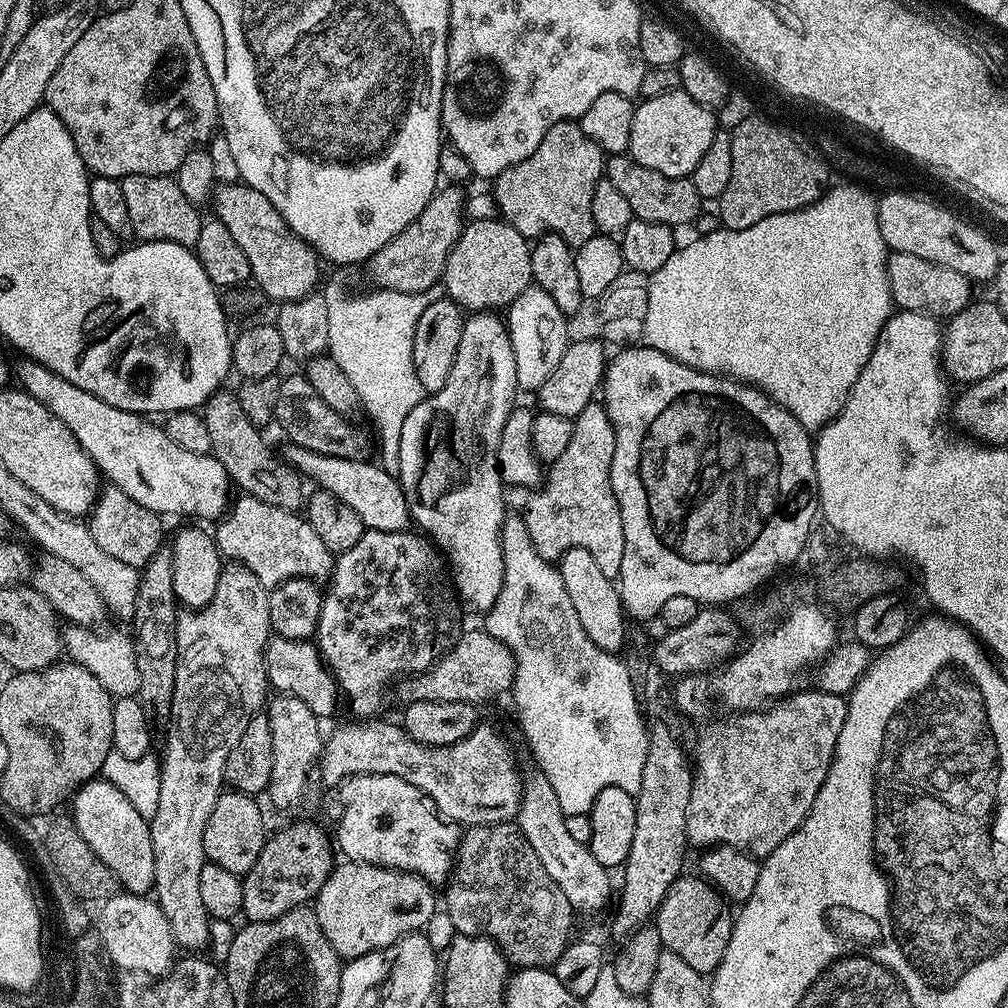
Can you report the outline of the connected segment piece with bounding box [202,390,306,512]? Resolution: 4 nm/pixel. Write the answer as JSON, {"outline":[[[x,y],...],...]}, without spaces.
{"outline":[[[219,390],[209,400],[202,405],[202,415],[206,422],[206,430],[210,433],[210,446],[212,447],[211,455],[215,456],[218,462],[222,462],[222,466],[226,470],[229,481],[233,485],[236,484],[239,490],[245,496],[253,496],[262,502],[266,502],[270,506],[278,506],[287,512],[296,512],[303,509],[306,504],[305,485],[302,483],[302,477],[299,472],[290,464],[285,464],[279,455],[272,453],[272,448],[266,441],[260,437],[261,429],[254,422],[250,422],[250,418],[246,418],[246,414],[242,410],[242,406],[238,402],[236,392],[230,390]]]}

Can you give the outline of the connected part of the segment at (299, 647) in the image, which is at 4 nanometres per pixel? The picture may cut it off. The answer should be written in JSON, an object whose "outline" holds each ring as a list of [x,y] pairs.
{"outline":[[[273,635],[264,647],[264,669],[268,675],[269,685],[277,693],[306,702],[306,706],[310,706],[310,710],[317,718],[335,714],[336,696],[338,700],[336,680],[312,640],[295,640]]]}

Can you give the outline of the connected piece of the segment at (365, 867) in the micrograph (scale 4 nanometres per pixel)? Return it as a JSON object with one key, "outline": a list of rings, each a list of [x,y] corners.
{"outline":[[[337,863],[333,867],[314,901],[318,926],[322,926],[322,934],[326,934],[330,946],[334,946],[341,961],[357,960],[359,956],[377,952],[398,942],[403,936],[411,936],[427,929],[430,918],[438,910],[437,889],[427,880],[413,872],[398,872],[395,868],[381,868],[379,864],[343,863]]]}

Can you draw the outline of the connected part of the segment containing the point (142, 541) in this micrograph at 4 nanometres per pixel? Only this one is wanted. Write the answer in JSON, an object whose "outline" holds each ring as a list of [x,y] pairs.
{"outline":[[[115,486],[105,487],[97,495],[96,504],[86,523],[90,534],[94,534],[94,542],[98,542],[98,546],[102,546],[110,558],[118,558],[118,562],[126,562],[126,566],[134,566],[138,570],[150,562],[150,558],[154,558],[154,554],[165,543],[161,517],[134,502],[134,498]]]}

